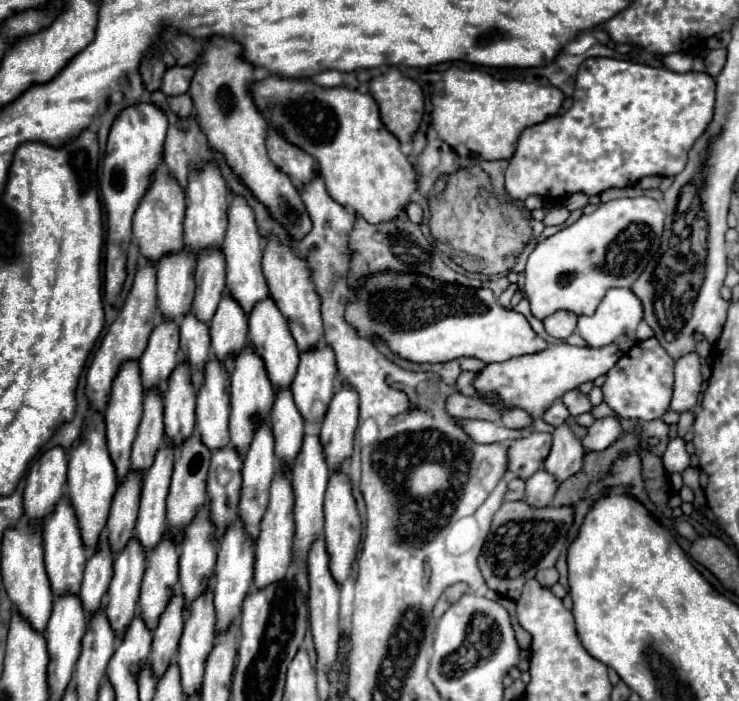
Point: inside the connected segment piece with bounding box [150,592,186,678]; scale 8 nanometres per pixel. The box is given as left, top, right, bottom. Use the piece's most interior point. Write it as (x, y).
(167, 634)

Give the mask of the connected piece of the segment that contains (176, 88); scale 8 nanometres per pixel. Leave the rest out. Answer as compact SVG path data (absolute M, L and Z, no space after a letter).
M172 66L164 72L162 76L162 92L166 96L178 96L188 92L190 88L190 78L194 76L194 68L192 66Z

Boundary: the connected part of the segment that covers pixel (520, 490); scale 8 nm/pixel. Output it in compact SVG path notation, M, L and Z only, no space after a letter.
M514 478L514 480L510 480L510 484L508 484L508 492L506 492L506 498L504 498L504 500L508 500L508 502L520 500L522 494L524 494L524 480Z

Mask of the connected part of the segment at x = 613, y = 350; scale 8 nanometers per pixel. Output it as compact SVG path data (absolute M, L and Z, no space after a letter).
M560 342L560 344L548 346L538 354L512 358L510 362L500 362L500 364L488 364L476 376L474 386L480 392L496 392L498 400L506 406L518 406L526 410L530 416L540 416L542 410L546 410L564 392L574 390L580 384L592 382L598 376L606 374L614 366L614 362L624 354L626 352L622 352L616 342L602 348L590 348L590 346L578 348L578 346Z

